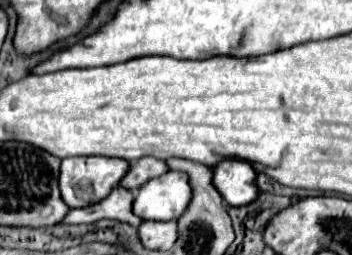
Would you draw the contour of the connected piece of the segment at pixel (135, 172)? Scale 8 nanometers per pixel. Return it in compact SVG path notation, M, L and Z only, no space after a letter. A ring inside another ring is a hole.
M140 158L130 166L130 172L124 176L122 186L130 190L138 190L148 180L158 178L160 174L166 174L166 170L168 170L168 164L160 158Z

